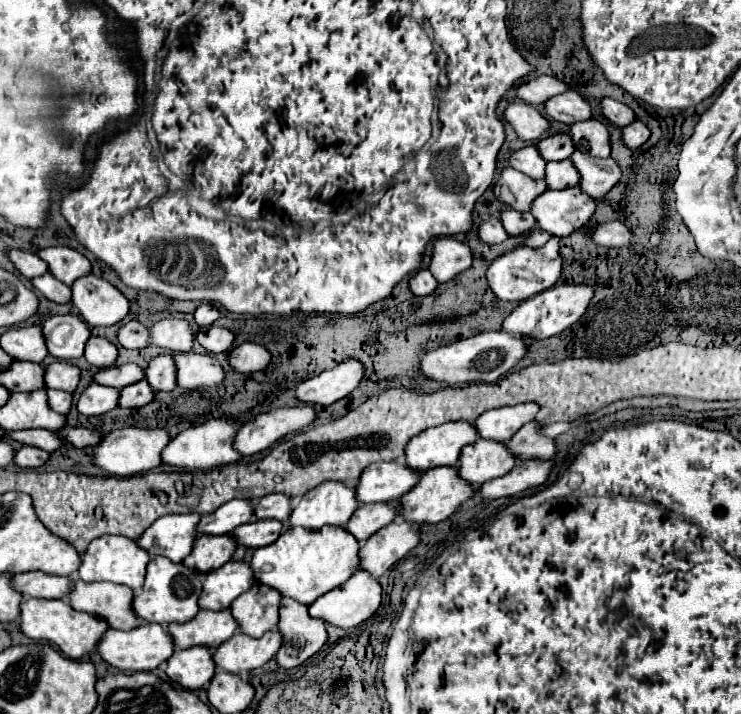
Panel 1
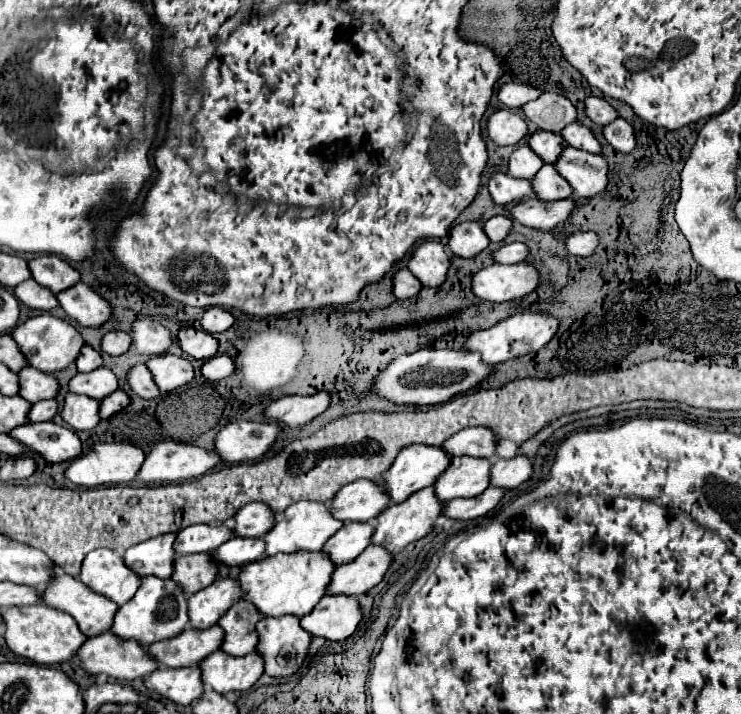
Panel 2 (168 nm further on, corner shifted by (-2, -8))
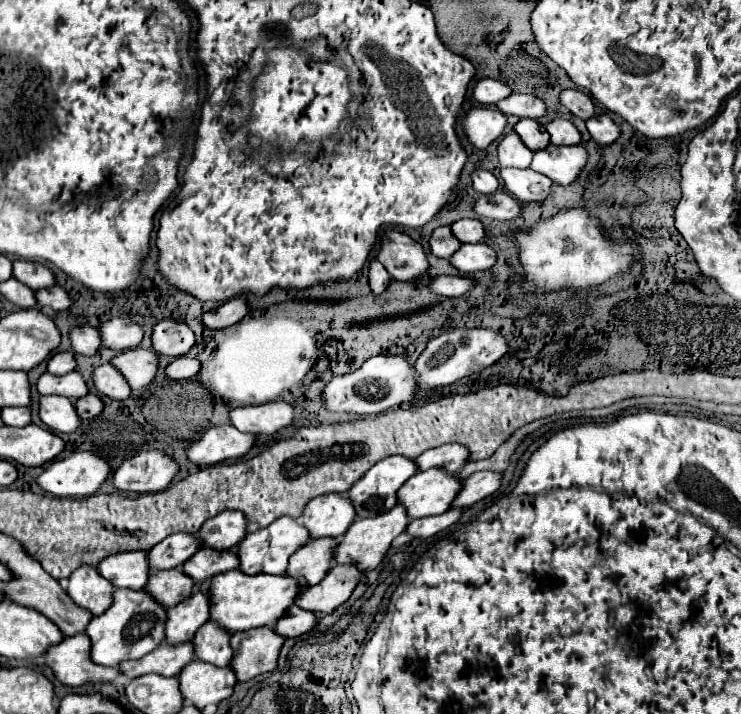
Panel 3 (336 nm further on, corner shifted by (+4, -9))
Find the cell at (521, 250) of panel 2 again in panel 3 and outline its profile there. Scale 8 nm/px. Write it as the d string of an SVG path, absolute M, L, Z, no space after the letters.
M476 243L476 245L462 245L454 255L452 255L452 265L460 269L462 273L476 273L490 269L496 263L498 251L486 243Z

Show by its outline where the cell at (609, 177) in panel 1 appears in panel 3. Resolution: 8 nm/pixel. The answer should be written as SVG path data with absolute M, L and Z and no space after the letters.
M548 145L546 149L534 153L530 167L550 177L558 185L572 185L586 165L588 165L588 153L582 145L570 145L570 147Z

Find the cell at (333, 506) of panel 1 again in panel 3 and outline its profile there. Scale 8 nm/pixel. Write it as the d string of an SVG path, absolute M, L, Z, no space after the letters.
M278 517L274 523L270 523L264 529L258 529L254 533L248 533L240 545L238 545L238 557L240 557L240 571L248 573L248 575L256 575L258 571L266 571L266 573L276 573L276 575L284 575L288 569L288 559L294 551L298 551L300 547L304 547L310 541L308 537L308 529L304 529L304 525L300 525L300 519L294 517Z

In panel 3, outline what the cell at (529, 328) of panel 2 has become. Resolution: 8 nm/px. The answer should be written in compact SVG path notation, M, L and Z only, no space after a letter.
M456 329L442 333L440 337L432 339L424 353L416 361L416 373L418 373L418 385L420 387L440 387L450 385L464 375L478 373L490 365L494 365L498 359L502 359L510 351L510 341L500 333L492 329Z

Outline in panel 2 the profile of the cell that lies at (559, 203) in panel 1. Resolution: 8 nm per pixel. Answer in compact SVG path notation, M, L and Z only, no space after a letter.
M534 196L520 200L510 208L510 218L538 230L552 230L556 224L564 222L574 208L574 200L558 200L558 202L542 202Z

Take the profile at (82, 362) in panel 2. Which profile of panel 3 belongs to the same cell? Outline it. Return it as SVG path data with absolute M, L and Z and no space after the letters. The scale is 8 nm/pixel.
M72 351L56 353L48 361L48 373L52 373L52 375L66 375L74 369L76 369L76 357Z

